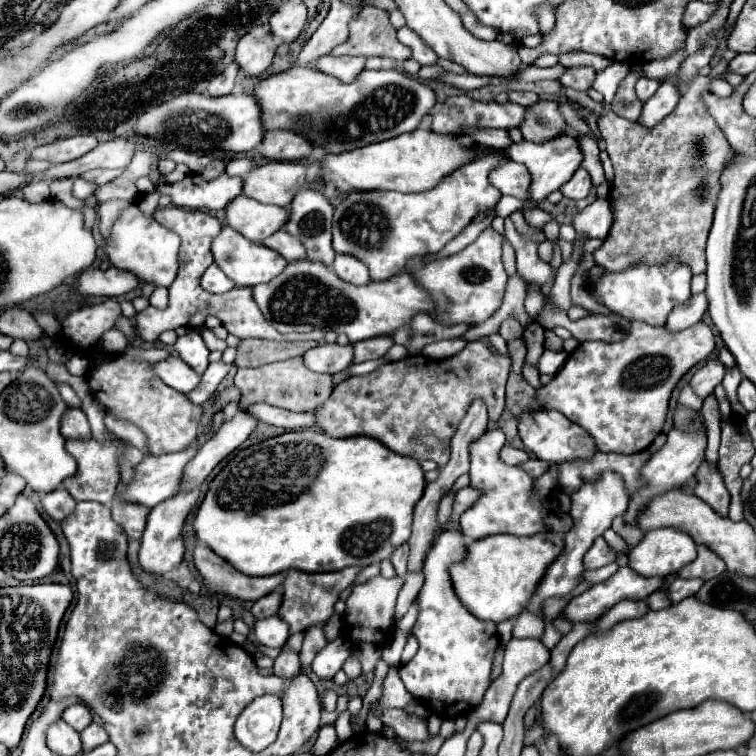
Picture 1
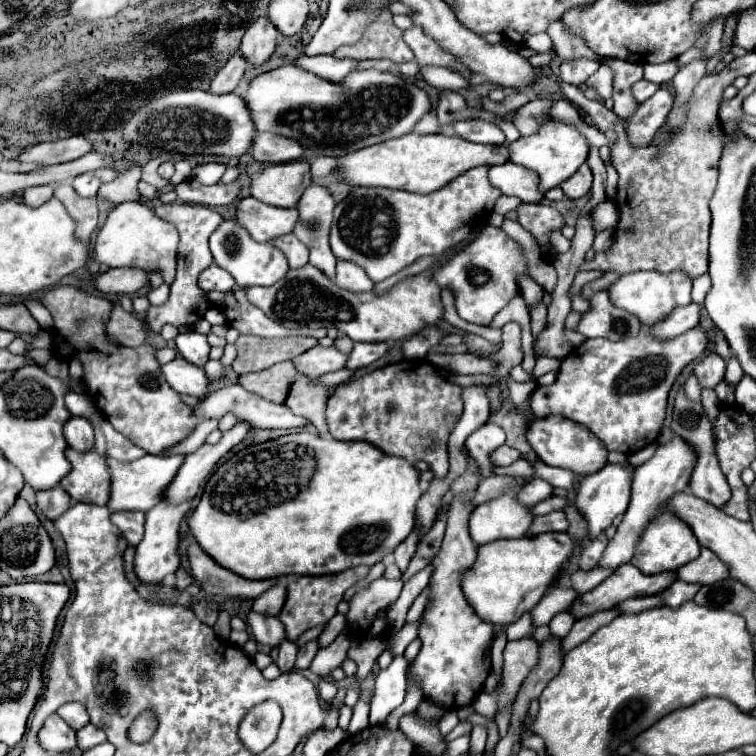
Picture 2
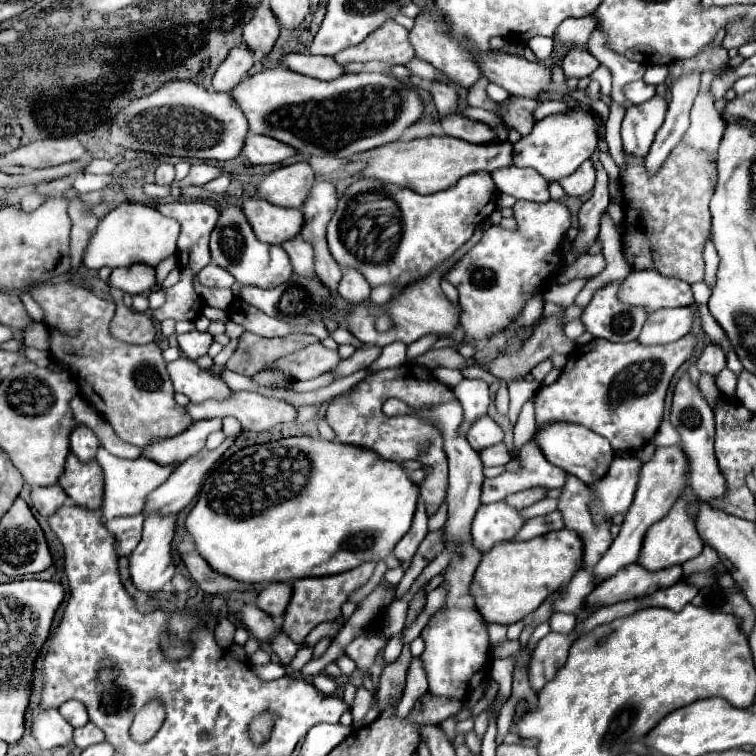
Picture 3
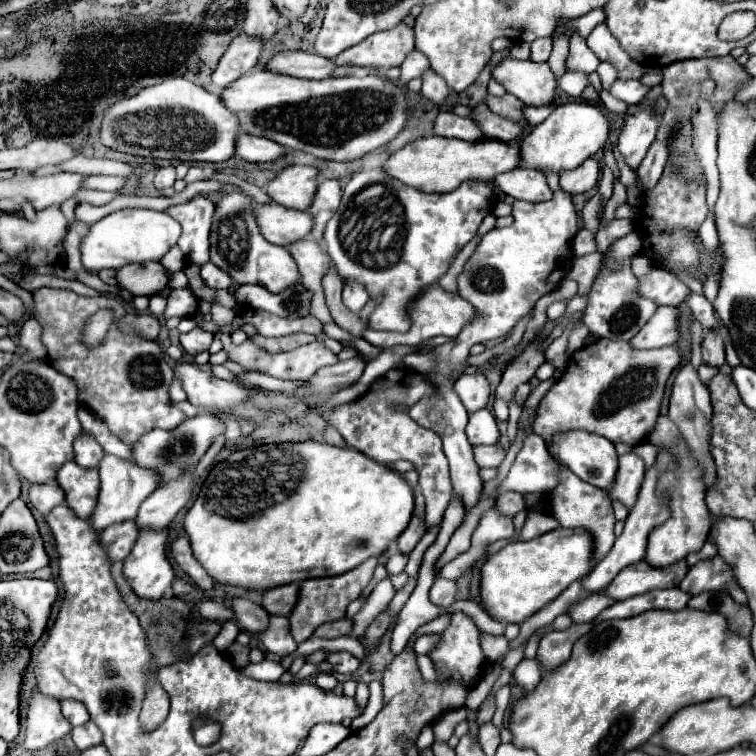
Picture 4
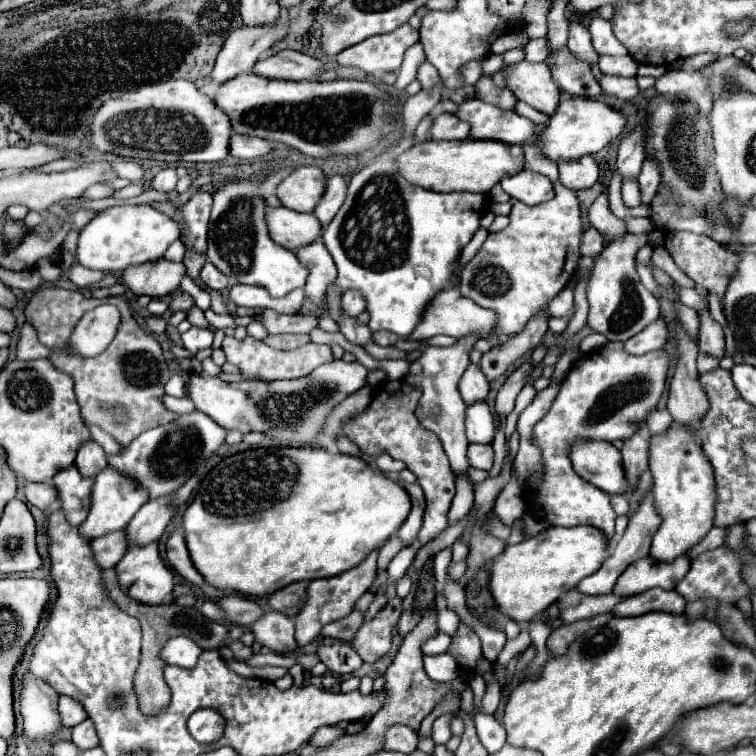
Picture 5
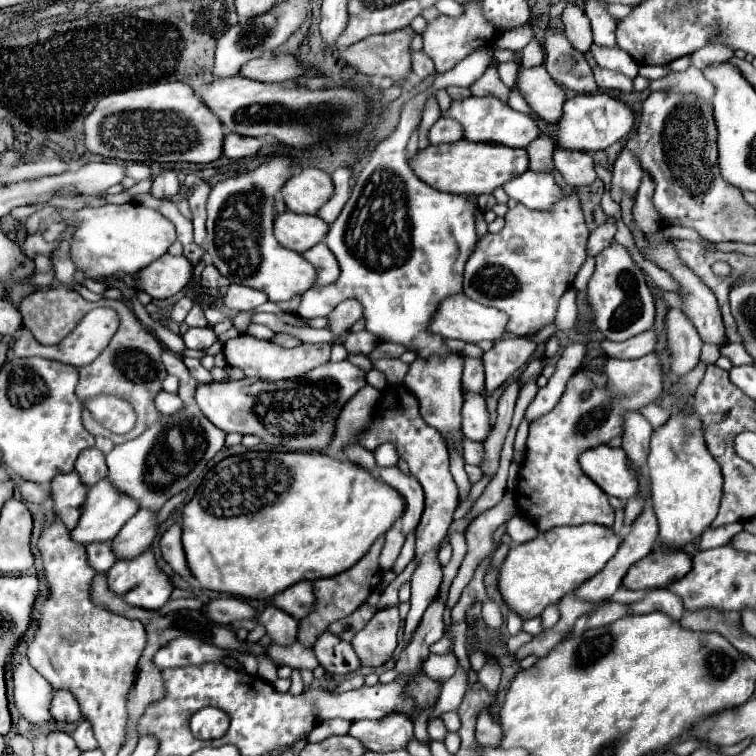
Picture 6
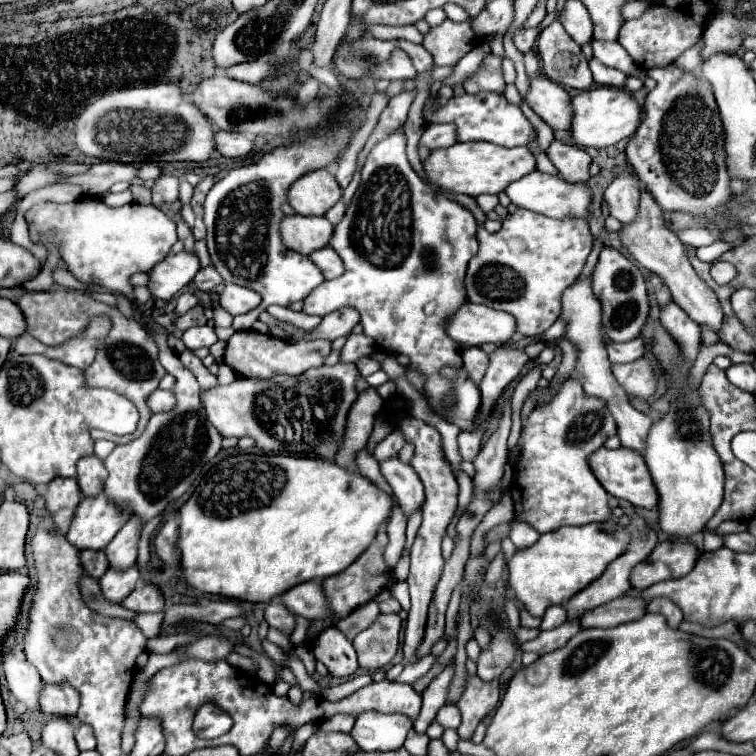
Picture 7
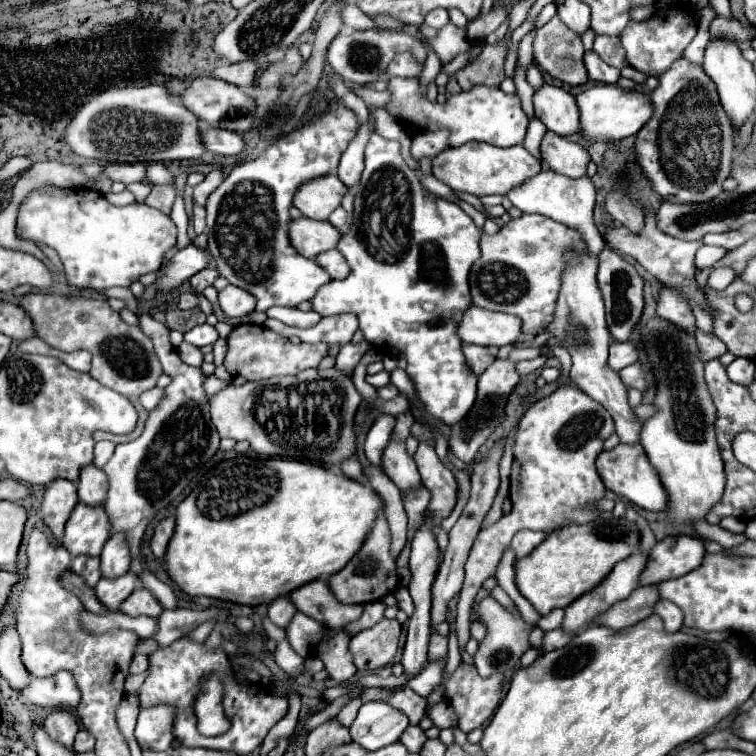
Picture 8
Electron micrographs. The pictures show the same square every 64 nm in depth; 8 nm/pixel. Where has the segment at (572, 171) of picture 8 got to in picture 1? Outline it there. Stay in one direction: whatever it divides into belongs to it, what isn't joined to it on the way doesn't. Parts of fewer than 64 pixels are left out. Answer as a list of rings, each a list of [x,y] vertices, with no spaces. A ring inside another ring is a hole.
[[[578,168],[576,174],[560,188],[560,192],[566,196],[566,198],[574,198],[574,200],[580,200],[580,198],[586,198],[590,194],[590,188],[592,188],[592,182],[590,182],[590,176],[584,168]]]

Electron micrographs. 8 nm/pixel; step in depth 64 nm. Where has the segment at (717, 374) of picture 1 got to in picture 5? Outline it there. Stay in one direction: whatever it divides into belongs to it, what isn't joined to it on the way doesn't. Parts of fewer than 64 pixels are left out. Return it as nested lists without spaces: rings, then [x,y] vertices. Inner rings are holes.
[[[710,312],[700,314],[700,334],[698,334],[700,352],[706,352],[718,360],[724,358],[724,332],[718,322],[712,320]]]

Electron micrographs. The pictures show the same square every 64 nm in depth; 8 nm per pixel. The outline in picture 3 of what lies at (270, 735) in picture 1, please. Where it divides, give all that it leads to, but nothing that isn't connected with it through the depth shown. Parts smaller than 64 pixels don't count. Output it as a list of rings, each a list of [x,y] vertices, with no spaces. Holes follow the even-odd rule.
[[[266,710],[264,714],[258,714],[250,726],[248,726],[248,736],[252,738],[252,742],[256,746],[262,746],[264,742],[268,742],[270,734],[272,734],[272,726],[276,722],[276,714],[272,714],[270,710]]]

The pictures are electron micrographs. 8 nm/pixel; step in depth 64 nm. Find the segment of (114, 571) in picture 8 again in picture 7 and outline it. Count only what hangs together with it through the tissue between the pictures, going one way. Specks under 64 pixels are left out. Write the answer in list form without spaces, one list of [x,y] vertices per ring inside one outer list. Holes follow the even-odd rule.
[[[130,518],[120,532],[112,538],[112,542],[106,546],[106,556],[112,568],[124,570],[132,564],[136,564],[138,558],[138,540],[142,534],[144,522],[140,518]]]

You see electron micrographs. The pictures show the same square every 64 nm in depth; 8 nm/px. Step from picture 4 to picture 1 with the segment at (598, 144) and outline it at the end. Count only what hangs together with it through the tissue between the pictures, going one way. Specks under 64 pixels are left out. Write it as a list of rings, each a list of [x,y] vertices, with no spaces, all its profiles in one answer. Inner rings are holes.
[[[566,134],[554,140],[548,140],[544,144],[534,144],[534,142],[522,142],[522,144],[512,144],[508,148],[508,158],[516,160],[518,164],[524,164],[530,174],[532,174],[532,182],[530,182],[530,190],[528,190],[528,204],[538,204],[542,200],[546,200],[546,196],[554,190],[560,190],[560,186],[564,182],[570,180],[570,176],[576,172],[576,168],[582,162],[582,154],[578,148],[578,142],[574,136]]]

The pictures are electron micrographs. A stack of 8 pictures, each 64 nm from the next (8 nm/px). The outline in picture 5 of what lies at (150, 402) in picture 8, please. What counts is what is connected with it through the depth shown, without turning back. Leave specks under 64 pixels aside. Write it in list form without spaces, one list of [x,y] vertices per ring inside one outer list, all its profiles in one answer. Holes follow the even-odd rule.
[[[164,396],[164,406],[176,414],[190,414],[194,410],[192,400],[190,398],[172,398],[172,396]]]

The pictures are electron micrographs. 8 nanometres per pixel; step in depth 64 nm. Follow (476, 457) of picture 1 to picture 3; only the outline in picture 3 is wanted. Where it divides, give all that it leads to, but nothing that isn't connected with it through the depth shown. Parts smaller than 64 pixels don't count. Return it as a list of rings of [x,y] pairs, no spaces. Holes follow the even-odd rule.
[[[484,416],[470,428],[470,432],[466,434],[466,440],[480,454],[480,450],[484,450],[486,446],[500,444],[504,440],[504,432],[490,416]],[[506,500],[480,506],[472,522],[472,540],[480,552],[490,550],[494,544],[512,540],[524,526],[520,510],[512,508]]]

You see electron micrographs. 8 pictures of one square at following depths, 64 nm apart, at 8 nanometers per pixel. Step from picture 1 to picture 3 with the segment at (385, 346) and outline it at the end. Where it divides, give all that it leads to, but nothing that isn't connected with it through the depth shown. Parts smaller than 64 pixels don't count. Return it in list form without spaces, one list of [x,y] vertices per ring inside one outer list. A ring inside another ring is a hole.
[[[360,346],[360,348],[356,348],[356,352],[350,358],[342,360],[334,372],[338,376],[348,376],[360,368],[368,368],[380,354],[382,354],[382,348],[378,348],[378,346]]]

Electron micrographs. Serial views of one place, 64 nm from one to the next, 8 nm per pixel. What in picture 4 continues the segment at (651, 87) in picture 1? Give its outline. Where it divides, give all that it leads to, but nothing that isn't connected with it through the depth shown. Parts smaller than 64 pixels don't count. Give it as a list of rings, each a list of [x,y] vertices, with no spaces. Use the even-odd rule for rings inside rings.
[[[616,80],[610,86],[610,94],[624,100],[626,104],[640,104],[648,96],[650,88],[644,86],[640,80]]]

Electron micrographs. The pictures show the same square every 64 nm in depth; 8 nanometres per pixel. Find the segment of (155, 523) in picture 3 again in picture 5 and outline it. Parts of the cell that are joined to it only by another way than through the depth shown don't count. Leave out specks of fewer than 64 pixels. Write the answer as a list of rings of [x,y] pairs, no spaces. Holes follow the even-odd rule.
[[[158,540],[148,546],[132,546],[115,570],[122,588],[128,588],[138,578],[128,588],[129,596],[138,602],[160,604],[174,588],[174,574],[160,558]]]

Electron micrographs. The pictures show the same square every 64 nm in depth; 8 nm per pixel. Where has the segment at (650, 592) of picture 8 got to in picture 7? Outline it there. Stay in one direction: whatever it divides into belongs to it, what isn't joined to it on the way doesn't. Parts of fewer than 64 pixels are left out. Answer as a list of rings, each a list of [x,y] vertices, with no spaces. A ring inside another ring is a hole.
[[[616,598],[596,610],[588,610],[588,614],[580,618],[580,628],[612,628],[636,620],[644,616],[644,606],[646,602],[640,598]]]

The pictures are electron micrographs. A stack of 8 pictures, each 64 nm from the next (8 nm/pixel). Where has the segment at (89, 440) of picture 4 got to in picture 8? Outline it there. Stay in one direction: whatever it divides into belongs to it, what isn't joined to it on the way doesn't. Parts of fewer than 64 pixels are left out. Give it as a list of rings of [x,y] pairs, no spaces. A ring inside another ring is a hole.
[[[94,464],[82,466],[80,478],[78,478],[78,498],[84,504],[98,506],[106,500],[106,490],[108,490],[108,478],[104,470],[100,470]]]

